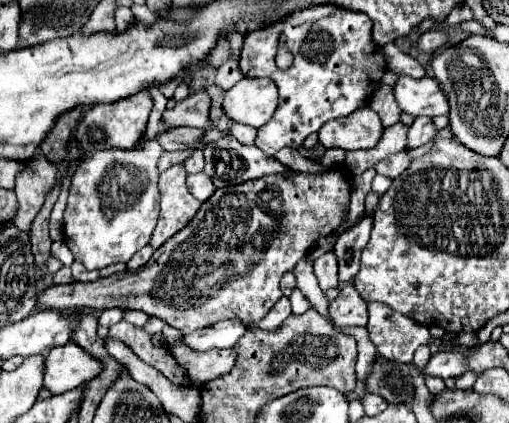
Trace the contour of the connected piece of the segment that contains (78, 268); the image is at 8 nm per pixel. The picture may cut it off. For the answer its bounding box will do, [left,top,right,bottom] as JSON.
[71,263,99,281]

